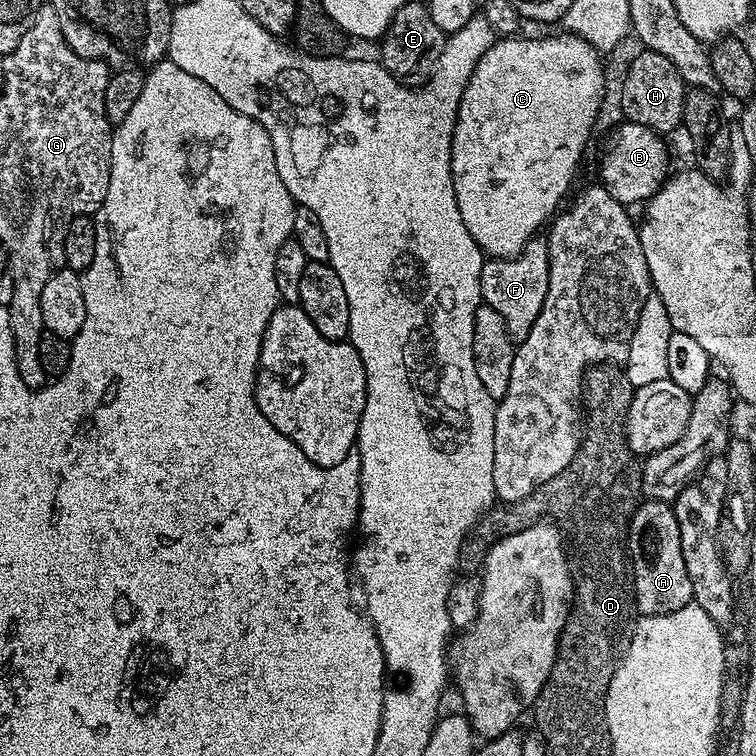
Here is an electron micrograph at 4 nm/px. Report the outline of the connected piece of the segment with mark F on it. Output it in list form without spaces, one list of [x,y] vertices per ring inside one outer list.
[[[533,238],[517,256],[504,259],[485,259],[480,271],[480,295],[483,303],[489,304],[502,316],[502,322],[508,320],[533,320],[546,302],[548,283],[550,282],[550,258],[548,241],[544,238]]]

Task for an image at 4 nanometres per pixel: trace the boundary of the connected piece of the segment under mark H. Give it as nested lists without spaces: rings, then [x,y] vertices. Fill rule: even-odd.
[[[640,50],[640,53],[633,58],[632,65],[629,66],[628,73],[624,76],[624,85],[620,88],[620,108],[624,111],[623,119],[629,124],[646,126],[658,134],[672,132],[675,128],[679,129],[684,118],[685,91],[684,79],[678,74],[678,70],[674,70],[674,62],[670,62],[670,58],[665,58],[657,52]]]

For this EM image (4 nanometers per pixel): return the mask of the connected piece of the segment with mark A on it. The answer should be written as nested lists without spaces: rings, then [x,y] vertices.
[[[649,499],[641,503],[628,527],[628,555],[636,587],[636,611],[641,617],[670,614],[693,603],[690,574],[686,574],[686,558],[682,558],[682,534],[671,503]]]

